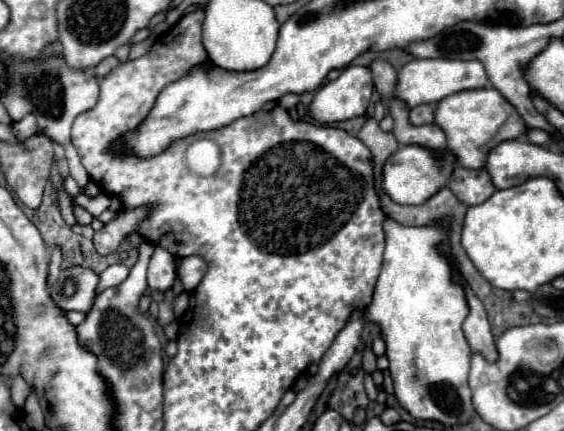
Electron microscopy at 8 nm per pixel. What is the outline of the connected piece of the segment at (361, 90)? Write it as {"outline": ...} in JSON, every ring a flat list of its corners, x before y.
{"outline":[[347,66,341,76,319,88,309,114,319,122,341,122,363,116,373,92,371,68]]}

